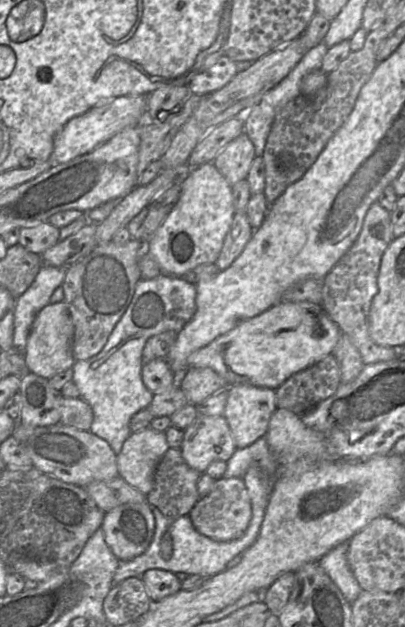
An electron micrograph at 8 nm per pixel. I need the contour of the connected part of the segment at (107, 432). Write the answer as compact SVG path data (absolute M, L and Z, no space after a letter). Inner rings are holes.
M161 274L153 279L140 280L134 291L132 300L116 324L104 348L95 356L82 361L76 361L72 366L72 382L80 391L81 398L90 404L93 410L93 422L89 432L104 439L118 456L124 442L132 434L130 430L131 418L147 408L153 394L145 387L142 380L143 350L149 338L166 331L179 333L193 318L196 311L196 288L179 276Z

